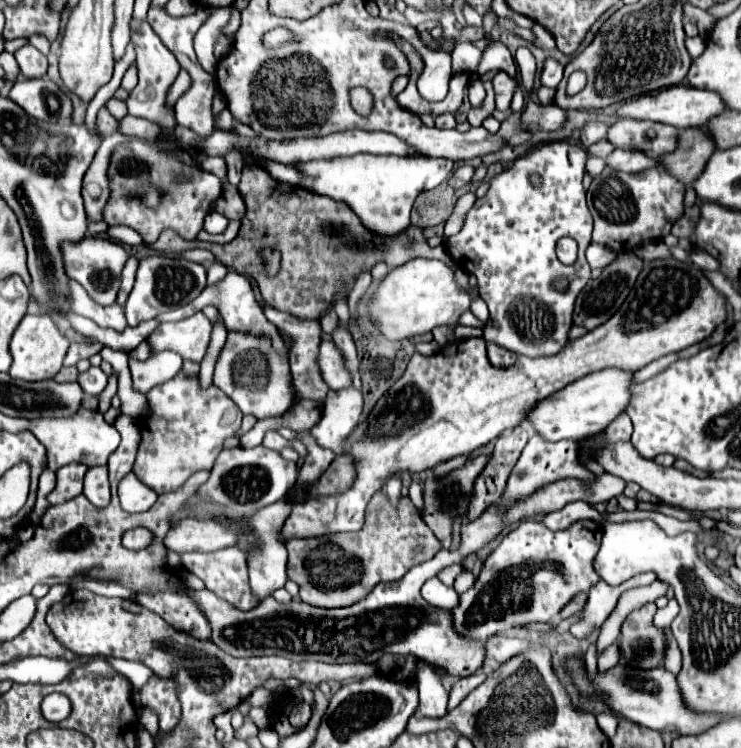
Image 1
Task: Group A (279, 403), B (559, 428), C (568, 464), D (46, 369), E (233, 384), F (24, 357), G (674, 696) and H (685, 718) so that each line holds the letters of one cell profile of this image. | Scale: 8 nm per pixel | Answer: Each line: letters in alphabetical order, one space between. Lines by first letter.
A E
B
C
D F
G H

